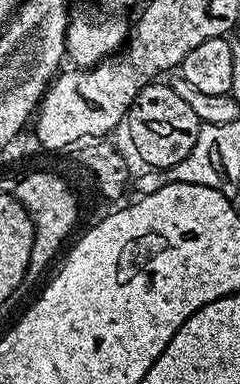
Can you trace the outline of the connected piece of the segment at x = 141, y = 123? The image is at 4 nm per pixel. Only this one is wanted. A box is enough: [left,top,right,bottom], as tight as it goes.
[123,83,202,170]

